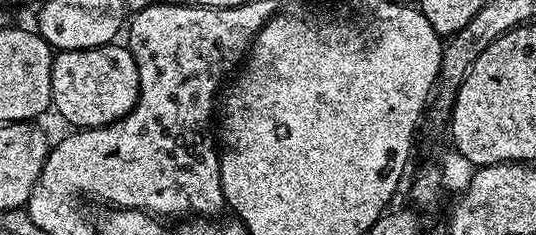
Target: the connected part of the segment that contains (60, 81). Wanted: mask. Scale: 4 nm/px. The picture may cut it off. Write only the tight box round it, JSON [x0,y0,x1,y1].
[50,42,138,129]

